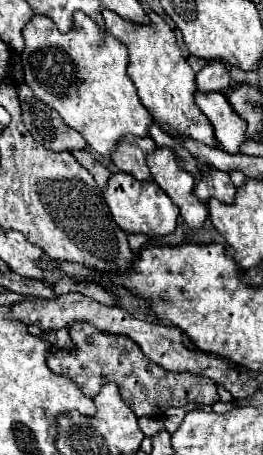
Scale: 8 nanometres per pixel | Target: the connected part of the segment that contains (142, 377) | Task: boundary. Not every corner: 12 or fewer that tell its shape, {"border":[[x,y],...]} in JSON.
{"border":[[82,323],[48,367],[90,399],[114,381],[138,417],[219,400],[212,380],[167,371],[124,335]]}

